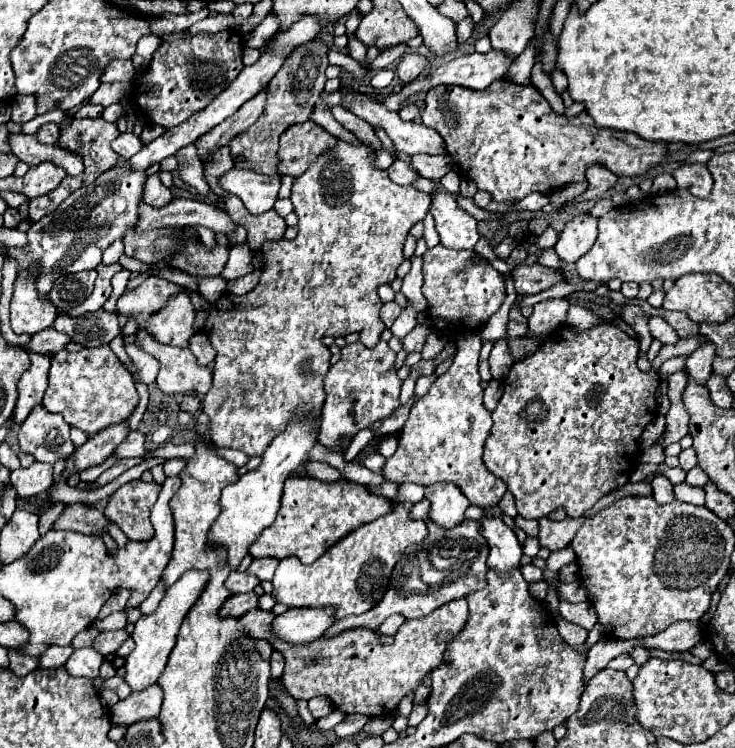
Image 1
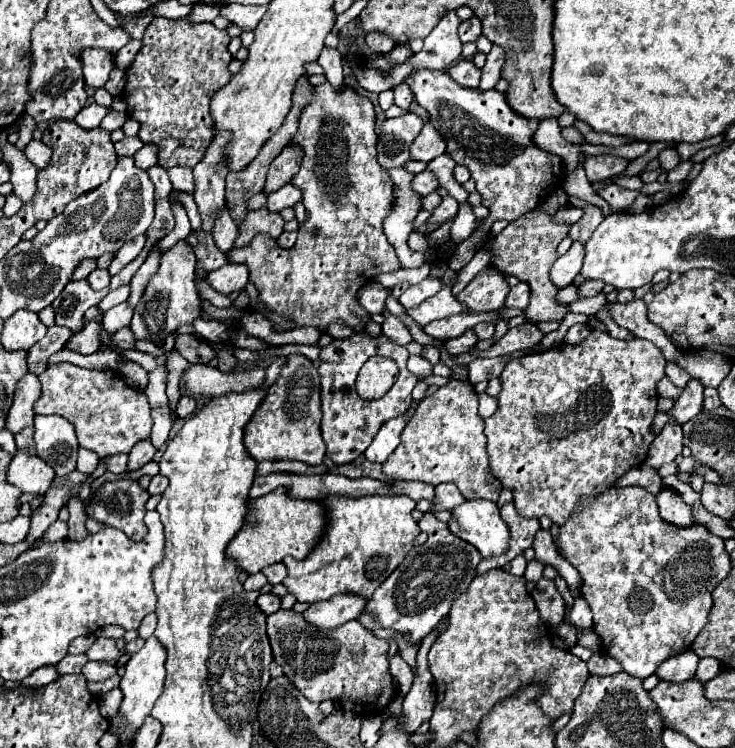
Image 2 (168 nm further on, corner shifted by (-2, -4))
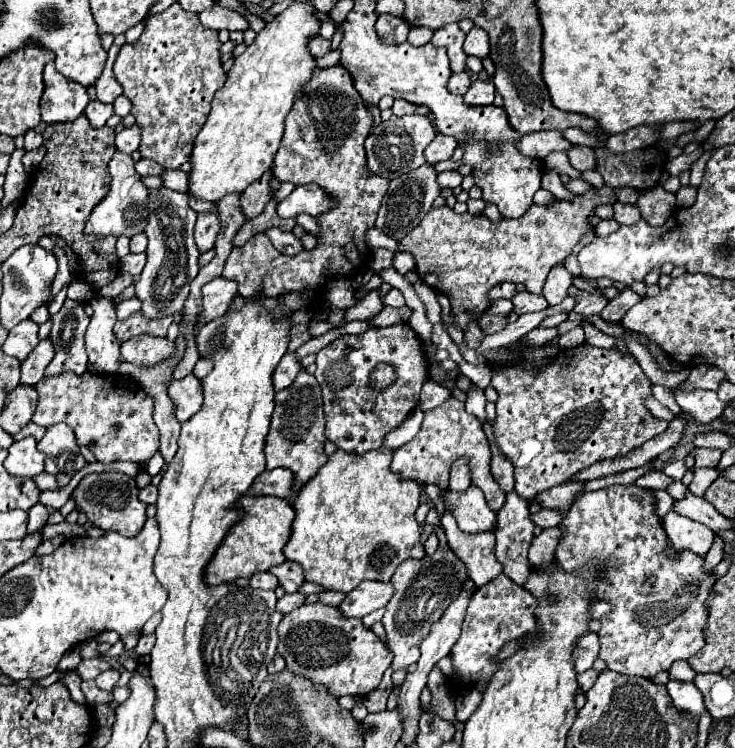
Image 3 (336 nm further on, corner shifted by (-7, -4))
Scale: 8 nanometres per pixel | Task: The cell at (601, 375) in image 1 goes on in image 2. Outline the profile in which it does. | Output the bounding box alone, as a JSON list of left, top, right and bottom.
[484,329,666,525]

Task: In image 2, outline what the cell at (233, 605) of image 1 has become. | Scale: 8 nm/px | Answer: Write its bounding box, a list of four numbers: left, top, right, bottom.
[258,593,280,615]

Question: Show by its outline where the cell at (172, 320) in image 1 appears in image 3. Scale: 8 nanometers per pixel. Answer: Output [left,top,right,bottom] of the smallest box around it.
[135,187,199,319]

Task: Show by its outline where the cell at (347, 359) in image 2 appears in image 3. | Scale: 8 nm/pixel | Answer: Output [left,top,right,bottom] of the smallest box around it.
[315,323,429,453]

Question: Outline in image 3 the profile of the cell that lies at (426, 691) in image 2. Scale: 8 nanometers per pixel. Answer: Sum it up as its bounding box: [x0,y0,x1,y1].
[497,491,535,585]

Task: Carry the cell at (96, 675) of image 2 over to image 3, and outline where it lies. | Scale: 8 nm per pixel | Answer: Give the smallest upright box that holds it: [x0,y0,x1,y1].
[95,669,119,693]

